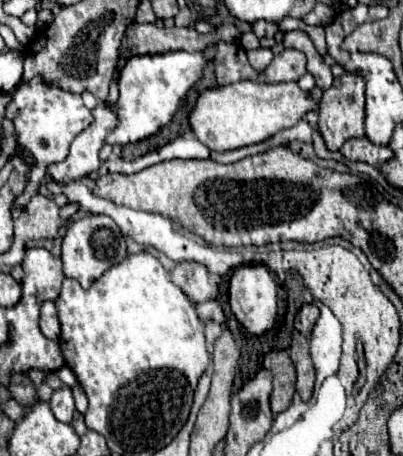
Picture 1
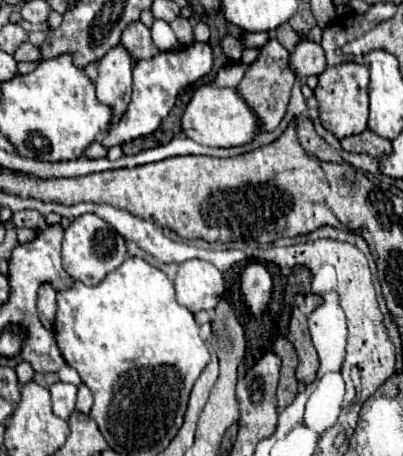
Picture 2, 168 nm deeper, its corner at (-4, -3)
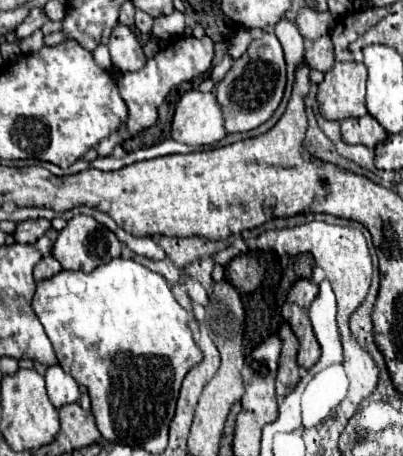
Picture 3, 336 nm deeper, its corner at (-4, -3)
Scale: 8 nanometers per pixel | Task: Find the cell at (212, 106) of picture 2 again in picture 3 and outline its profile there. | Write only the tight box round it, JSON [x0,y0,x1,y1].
[170,90,226,146]

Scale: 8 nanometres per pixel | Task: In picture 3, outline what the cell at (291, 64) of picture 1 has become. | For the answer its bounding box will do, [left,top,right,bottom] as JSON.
[306,36,334,72]

